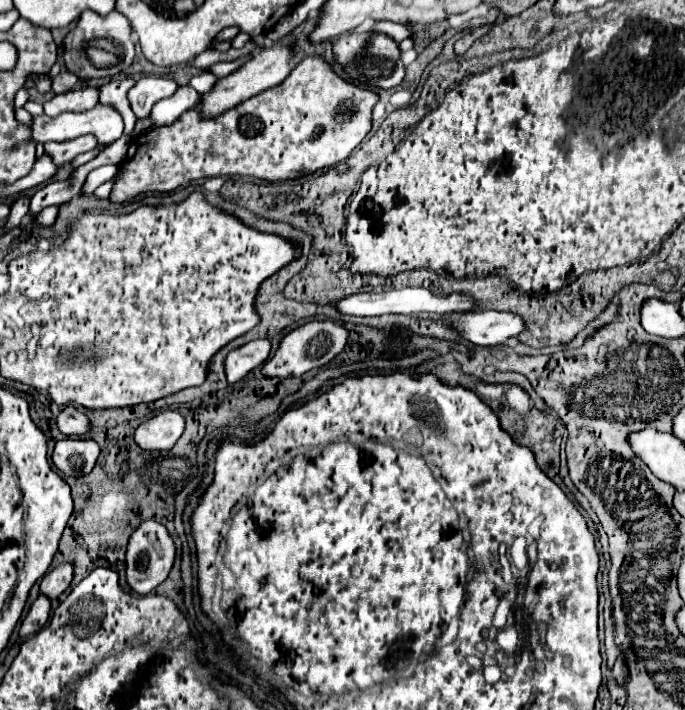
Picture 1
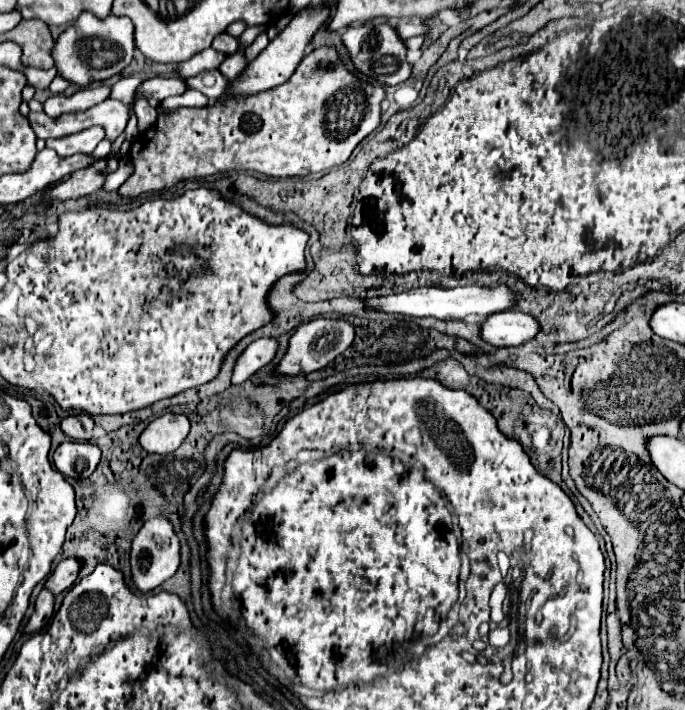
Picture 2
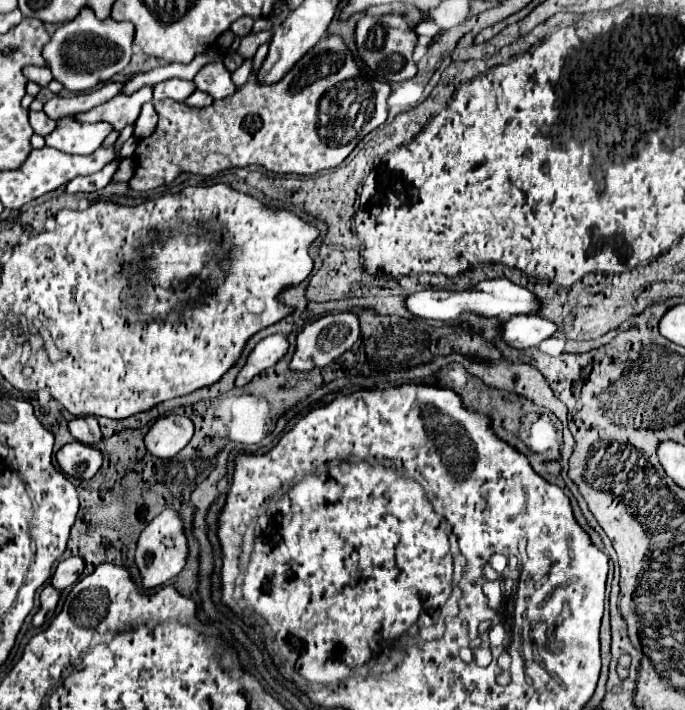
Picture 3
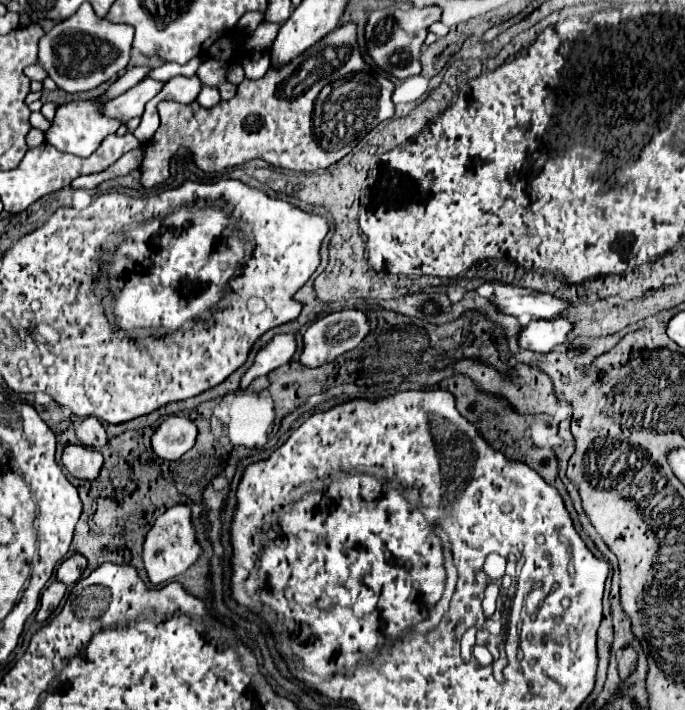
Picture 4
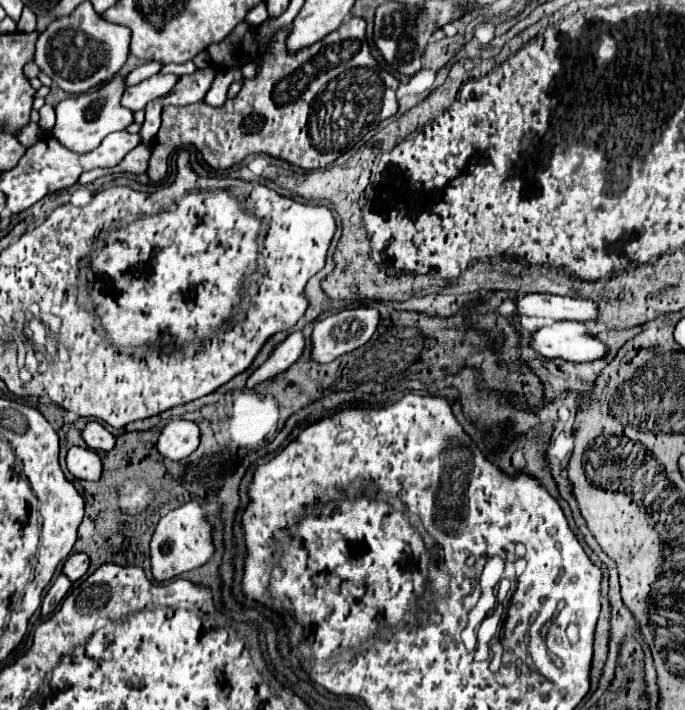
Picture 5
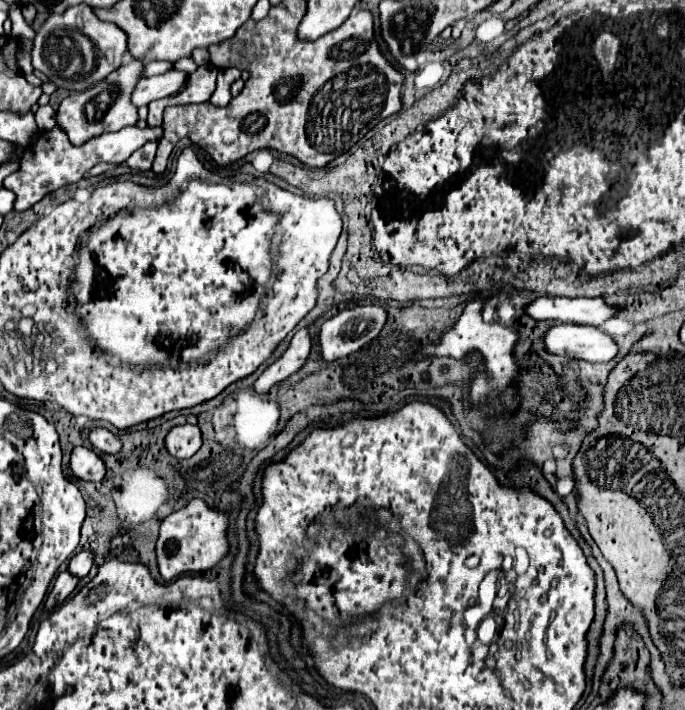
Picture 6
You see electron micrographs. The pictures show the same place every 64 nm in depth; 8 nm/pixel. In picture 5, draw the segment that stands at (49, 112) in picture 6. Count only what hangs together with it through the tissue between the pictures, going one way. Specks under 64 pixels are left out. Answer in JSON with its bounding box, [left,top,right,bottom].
[40,104,56,132]

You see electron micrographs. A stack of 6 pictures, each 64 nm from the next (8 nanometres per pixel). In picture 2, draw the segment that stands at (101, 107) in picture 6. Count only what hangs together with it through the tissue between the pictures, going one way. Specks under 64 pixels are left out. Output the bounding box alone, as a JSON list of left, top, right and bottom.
[46,126,104,158]

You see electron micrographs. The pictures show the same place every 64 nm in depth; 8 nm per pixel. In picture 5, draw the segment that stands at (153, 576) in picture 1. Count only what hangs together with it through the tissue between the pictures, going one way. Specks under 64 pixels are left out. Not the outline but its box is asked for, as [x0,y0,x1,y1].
[150,502,214,582]

